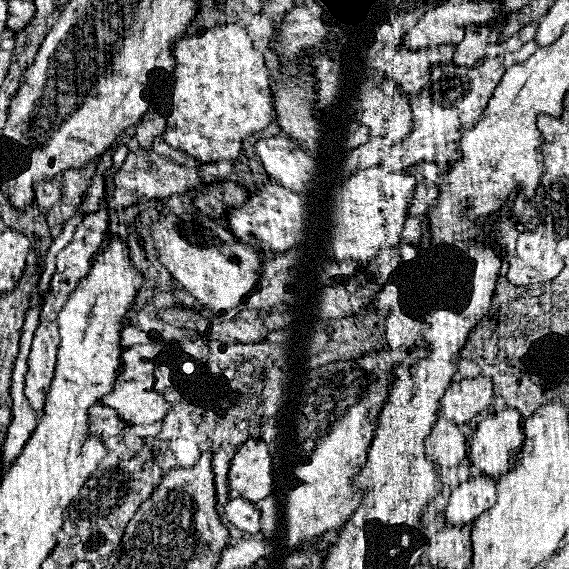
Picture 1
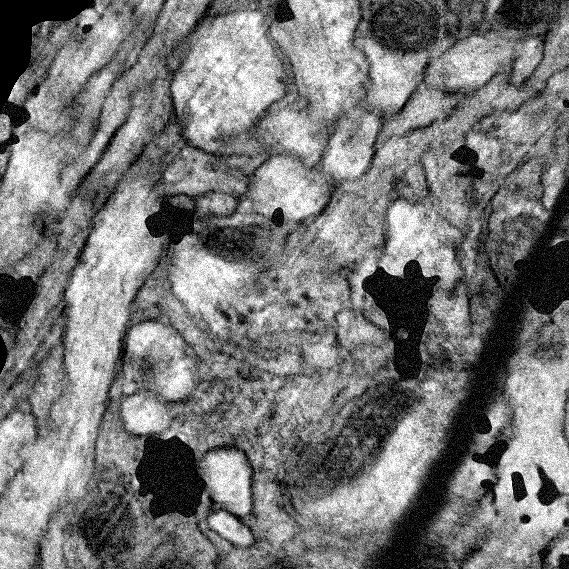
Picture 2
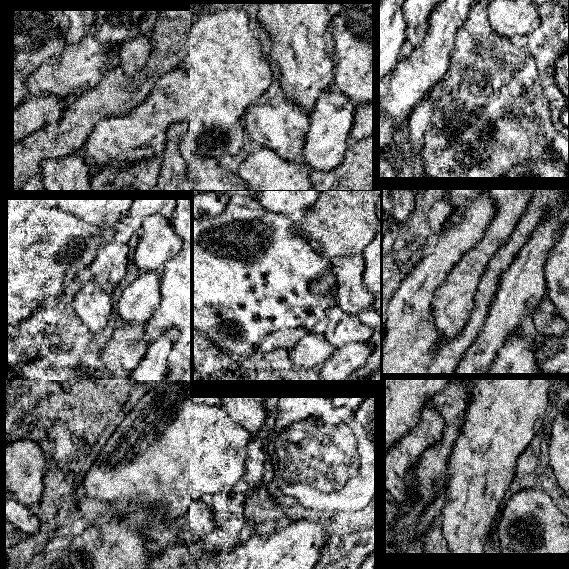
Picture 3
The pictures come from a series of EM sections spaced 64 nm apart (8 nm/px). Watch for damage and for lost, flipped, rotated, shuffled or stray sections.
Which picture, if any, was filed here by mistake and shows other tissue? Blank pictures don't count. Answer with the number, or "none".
none

